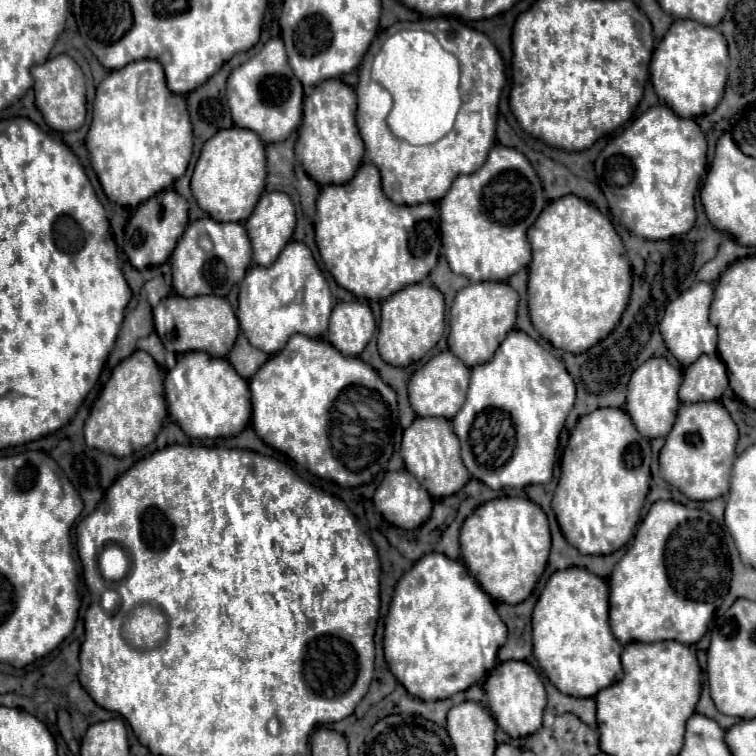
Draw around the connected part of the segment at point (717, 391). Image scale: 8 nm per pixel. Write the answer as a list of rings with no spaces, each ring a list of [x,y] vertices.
[[[702,355],[696,363],[686,367],[680,387],[680,401],[718,401],[728,389],[726,365],[718,355]]]

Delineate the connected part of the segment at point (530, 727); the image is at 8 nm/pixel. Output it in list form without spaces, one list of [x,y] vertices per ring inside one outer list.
[[[526,661],[500,663],[490,673],[484,689],[488,695],[488,705],[490,705],[492,717],[502,727],[502,731],[506,735],[510,735],[512,739],[532,735],[542,727],[542,715],[544,715],[544,707],[546,707],[546,691],[544,691],[544,685],[542,685],[538,673],[534,671],[534,667],[528,665]]]

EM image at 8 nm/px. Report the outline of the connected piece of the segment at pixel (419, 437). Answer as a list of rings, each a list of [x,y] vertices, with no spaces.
[[[416,417],[414,423],[404,431],[400,455],[404,459],[406,471],[410,471],[434,499],[454,495],[470,479],[470,473],[460,457],[460,443],[456,441],[456,435],[452,433],[452,425],[448,419]]]

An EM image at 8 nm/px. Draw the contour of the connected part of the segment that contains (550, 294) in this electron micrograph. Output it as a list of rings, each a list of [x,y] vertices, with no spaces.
[[[566,195],[552,201],[528,231],[532,263],[528,311],[536,331],[556,349],[584,353],[618,325],[630,299],[632,269],[612,221],[588,201]]]

